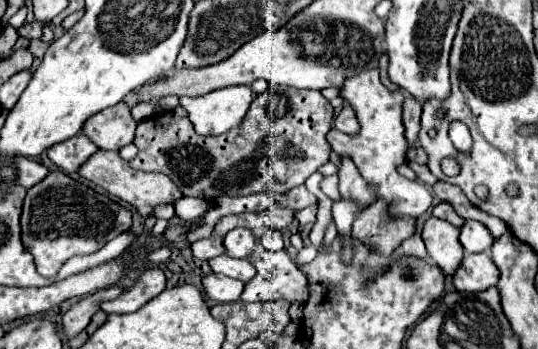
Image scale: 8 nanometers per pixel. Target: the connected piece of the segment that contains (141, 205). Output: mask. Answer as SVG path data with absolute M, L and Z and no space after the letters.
M98 149L80 169L78 175L100 185L102 189L106 189L108 193L120 197L122 201L130 203L132 207L136 207L136 211L142 217L148 217L152 213L152 209L160 203L174 203L182 197L182 193L178 191L178 187L174 185L174 181L170 177L166 177L164 173L158 175L150 175L150 173L142 173L142 171L134 171L124 159L120 159L118 151L104 151Z

